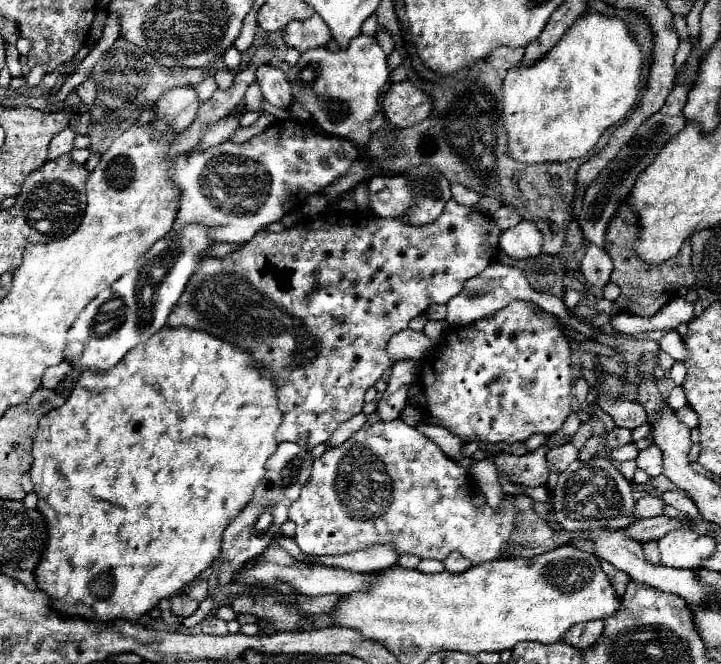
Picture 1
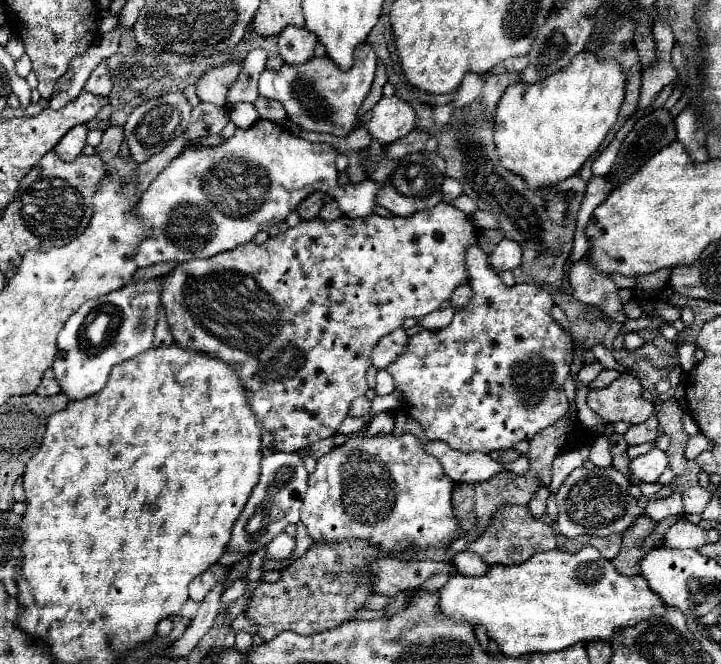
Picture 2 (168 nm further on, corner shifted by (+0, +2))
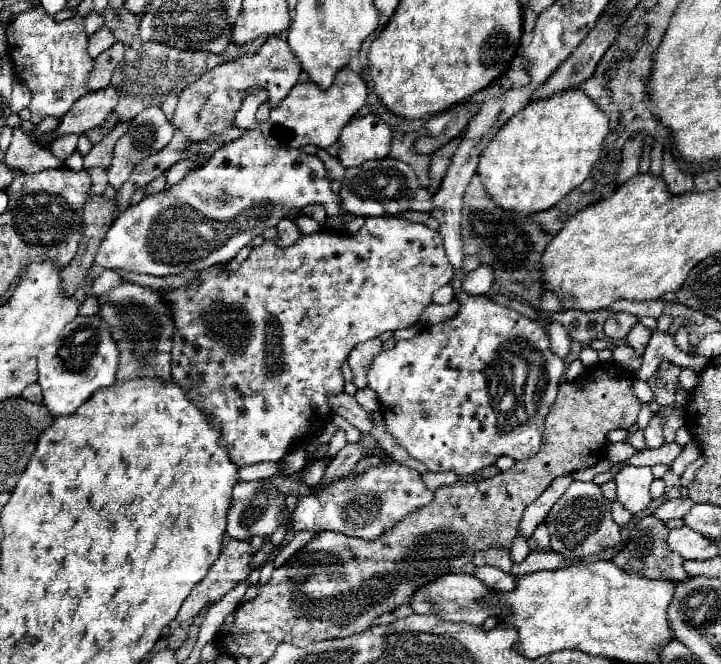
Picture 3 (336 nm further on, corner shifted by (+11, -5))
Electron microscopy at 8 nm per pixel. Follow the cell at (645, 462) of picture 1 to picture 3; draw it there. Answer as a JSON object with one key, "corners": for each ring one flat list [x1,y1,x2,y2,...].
{"corners":[[622,467,616,473,616,485,618,485,618,501,632,513,644,511,652,497,650,497,650,483,654,481,654,475,650,467]]}

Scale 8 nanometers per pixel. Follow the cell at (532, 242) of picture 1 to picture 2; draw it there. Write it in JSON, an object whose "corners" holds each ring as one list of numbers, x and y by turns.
{"corners":[[503,238,495,250,489,256,489,266,493,268,493,272,503,272,503,270,513,270,519,266,521,260,521,248,519,244,513,244,513,240]]}

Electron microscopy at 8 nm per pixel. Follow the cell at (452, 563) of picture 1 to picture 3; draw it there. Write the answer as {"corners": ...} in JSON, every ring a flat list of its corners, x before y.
{"corners":[[476,567,474,577,478,577,482,583,486,583,490,589,500,589,500,591,514,589,514,577,496,567]]}

